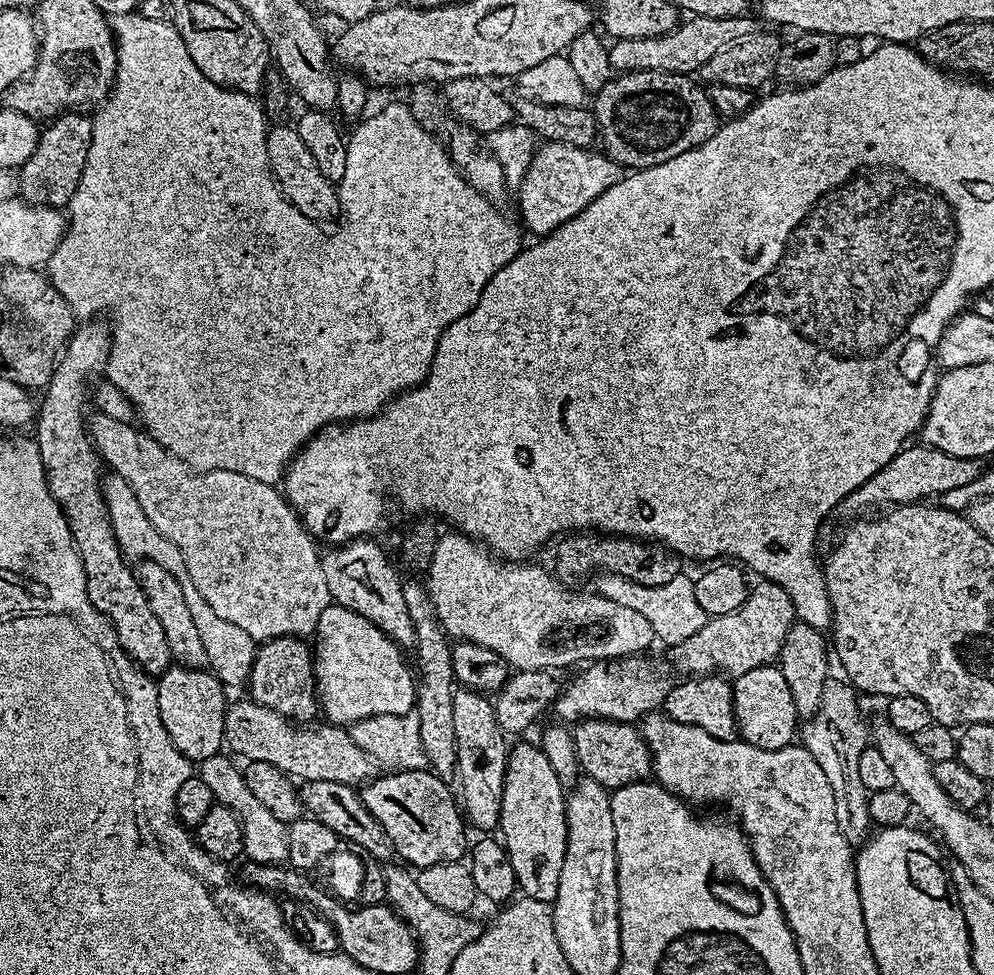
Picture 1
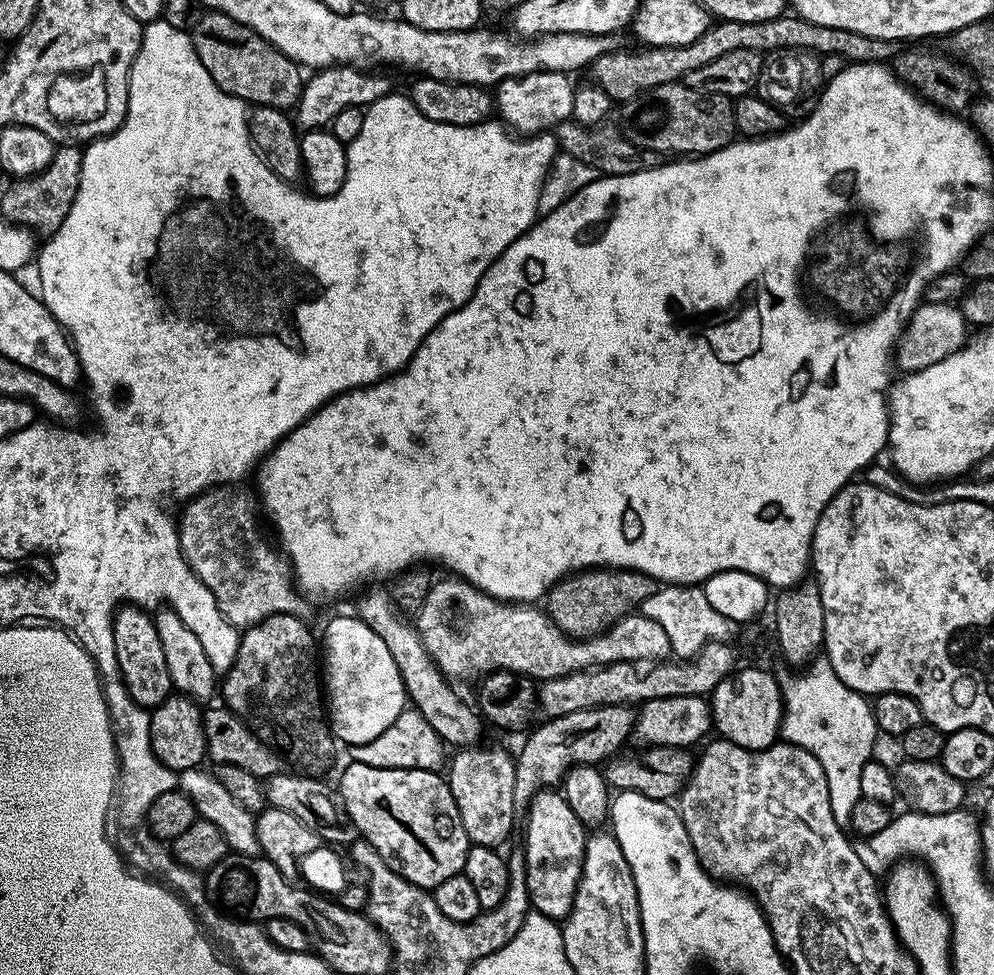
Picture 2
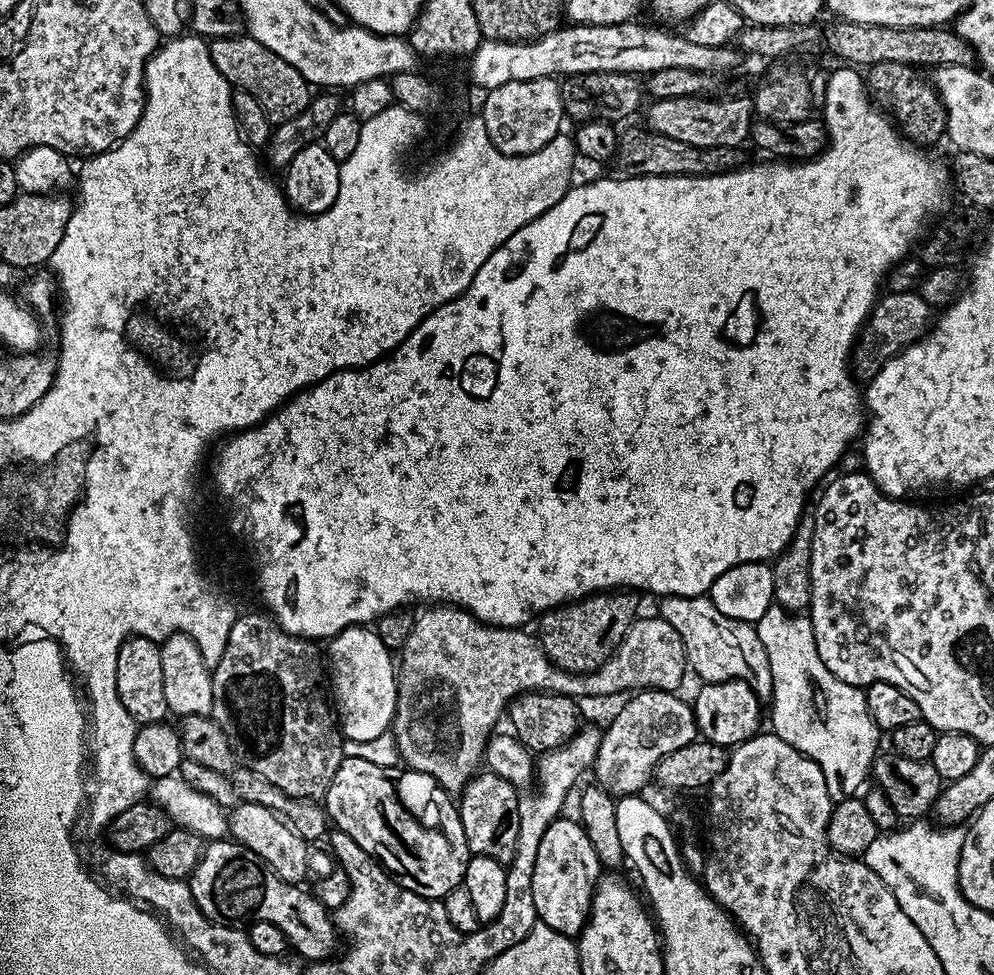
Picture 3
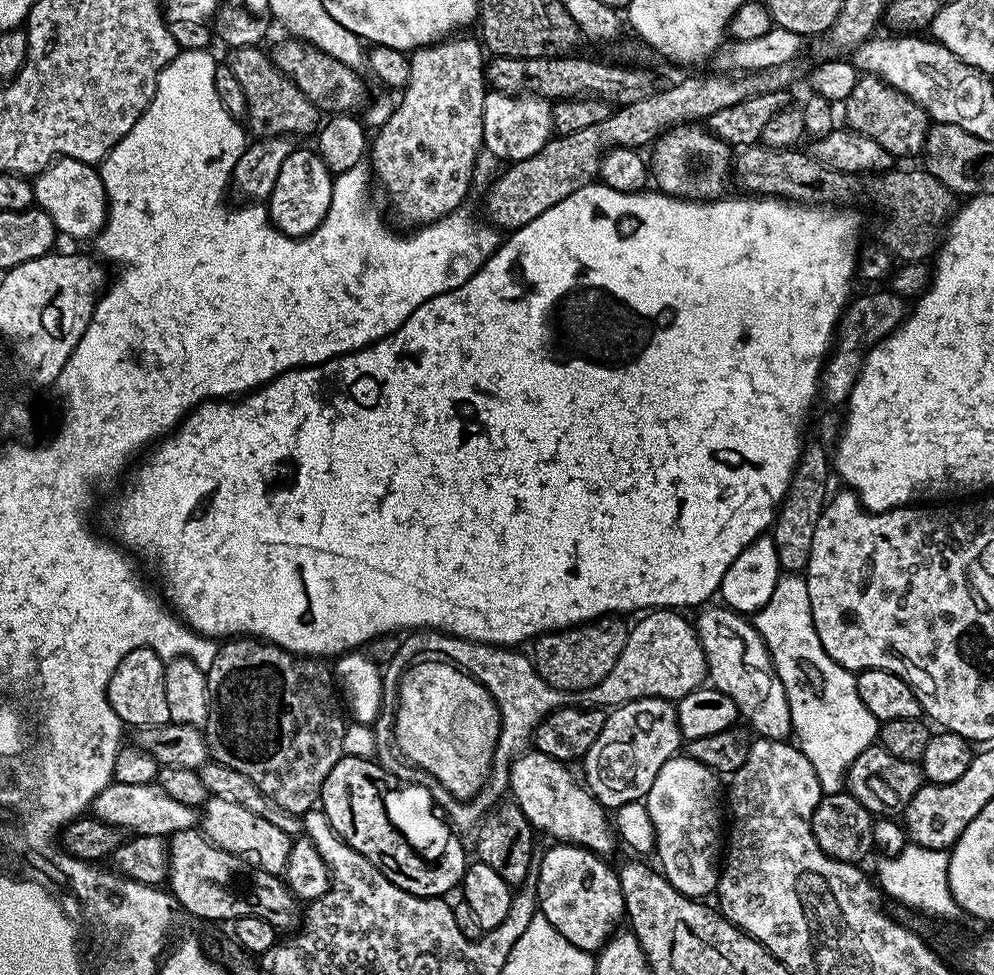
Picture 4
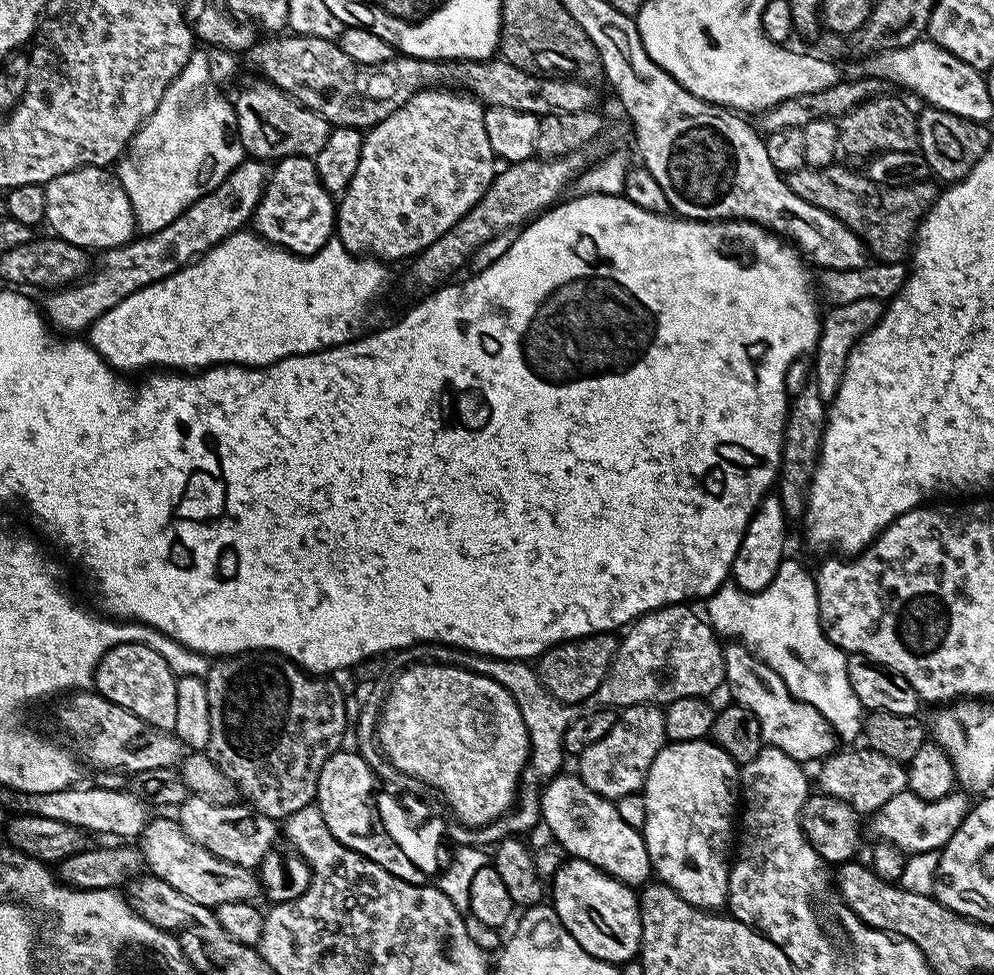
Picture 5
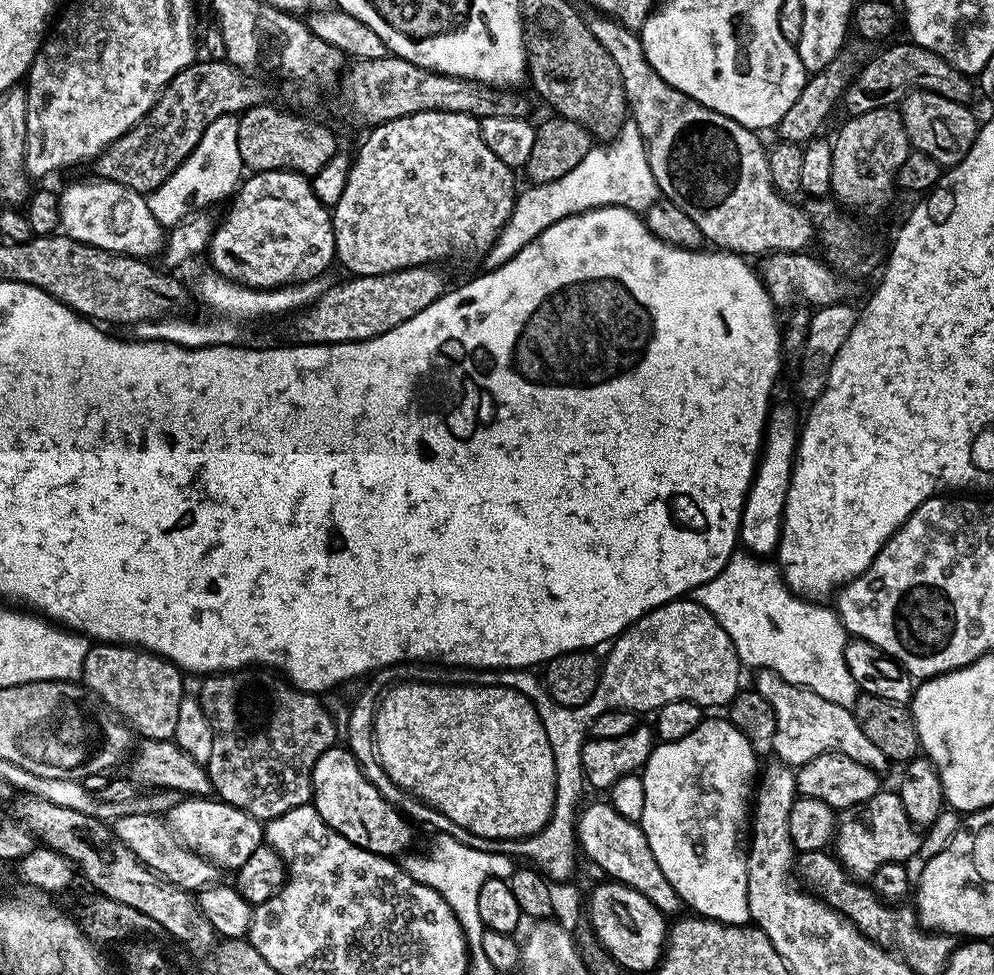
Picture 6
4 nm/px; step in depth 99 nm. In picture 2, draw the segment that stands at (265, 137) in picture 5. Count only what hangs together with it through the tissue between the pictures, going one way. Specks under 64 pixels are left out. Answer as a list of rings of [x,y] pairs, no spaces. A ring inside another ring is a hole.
[[[204,10],[201,13],[201,16],[196,20],[196,25],[190,28],[192,45],[202,62],[202,66],[206,66],[210,78],[214,78],[214,82],[219,88],[224,92],[231,92],[239,100],[252,106],[260,104],[283,110],[295,109],[304,89],[305,77],[300,76],[300,72],[302,73],[301,65],[294,63],[289,56],[279,52],[270,42],[263,40],[257,32],[250,30],[250,26],[242,26],[242,22],[234,22],[234,18],[221,12]]]

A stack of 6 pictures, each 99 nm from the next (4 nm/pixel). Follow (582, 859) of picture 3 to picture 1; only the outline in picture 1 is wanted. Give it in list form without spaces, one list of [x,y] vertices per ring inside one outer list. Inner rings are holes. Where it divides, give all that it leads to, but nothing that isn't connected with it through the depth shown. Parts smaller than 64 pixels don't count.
[[[535,743],[513,747],[502,772],[498,836],[508,852],[516,883],[524,896],[549,902],[556,899],[558,874],[562,874],[562,858],[566,858],[565,803],[565,789],[546,754]]]

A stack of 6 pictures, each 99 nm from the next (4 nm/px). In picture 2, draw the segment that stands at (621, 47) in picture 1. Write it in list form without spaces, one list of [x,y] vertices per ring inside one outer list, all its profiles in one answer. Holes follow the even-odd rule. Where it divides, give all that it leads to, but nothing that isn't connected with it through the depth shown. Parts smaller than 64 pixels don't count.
[[[785,14],[766,22],[721,20],[713,23],[712,27],[706,30],[706,34],[702,34],[702,38],[690,42],[690,46],[640,46],[637,47],[637,52],[621,50],[602,54],[602,58],[598,58],[590,66],[590,80],[600,87],[612,102],[623,102],[632,100],[646,90],[654,90],[654,86],[683,81],[684,76],[690,74],[690,70],[698,70],[698,66],[706,66],[706,62],[714,62],[714,58],[722,58],[722,54],[731,54],[734,50],[754,50],[761,54],[771,54],[774,50],[791,48],[805,48],[819,57],[842,54],[842,58],[846,58],[853,65],[861,66],[891,61],[898,51],[898,44],[895,40],[854,34],[854,30],[818,26],[795,14]]]

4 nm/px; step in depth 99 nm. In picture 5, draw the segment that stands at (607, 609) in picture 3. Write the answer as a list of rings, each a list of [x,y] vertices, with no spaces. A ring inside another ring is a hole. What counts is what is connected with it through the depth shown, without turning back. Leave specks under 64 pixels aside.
[[[597,632],[594,636],[583,636],[577,640],[566,640],[538,657],[536,674],[551,696],[561,700],[563,704],[580,706],[583,705],[583,700],[591,701],[595,697],[598,686],[602,686],[602,682],[608,677],[617,647],[617,637],[606,632]]]

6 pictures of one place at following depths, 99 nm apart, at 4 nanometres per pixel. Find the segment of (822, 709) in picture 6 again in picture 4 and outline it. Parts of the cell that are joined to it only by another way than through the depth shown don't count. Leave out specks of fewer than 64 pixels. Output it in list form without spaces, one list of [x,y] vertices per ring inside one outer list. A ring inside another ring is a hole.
[[[723,606],[712,607],[705,607],[701,611],[705,612],[694,620],[696,636],[708,663],[707,679],[711,687],[722,690],[722,694],[736,703],[737,713],[749,720],[747,723],[757,737],[787,741],[792,732],[792,719],[786,690],[772,665],[772,656],[759,630],[751,619],[741,613]]]

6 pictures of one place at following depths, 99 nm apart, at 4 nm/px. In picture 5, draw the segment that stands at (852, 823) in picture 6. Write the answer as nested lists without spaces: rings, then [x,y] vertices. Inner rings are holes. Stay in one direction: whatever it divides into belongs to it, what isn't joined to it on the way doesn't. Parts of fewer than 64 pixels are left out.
[[[905,790],[894,794],[894,798],[886,802],[886,806],[871,813],[872,832],[877,841],[898,846],[905,854],[940,852],[950,842],[958,826],[962,826],[962,822],[968,817],[969,807],[969,797],[960,790],[953,790],[940,800],[923,800]]]

